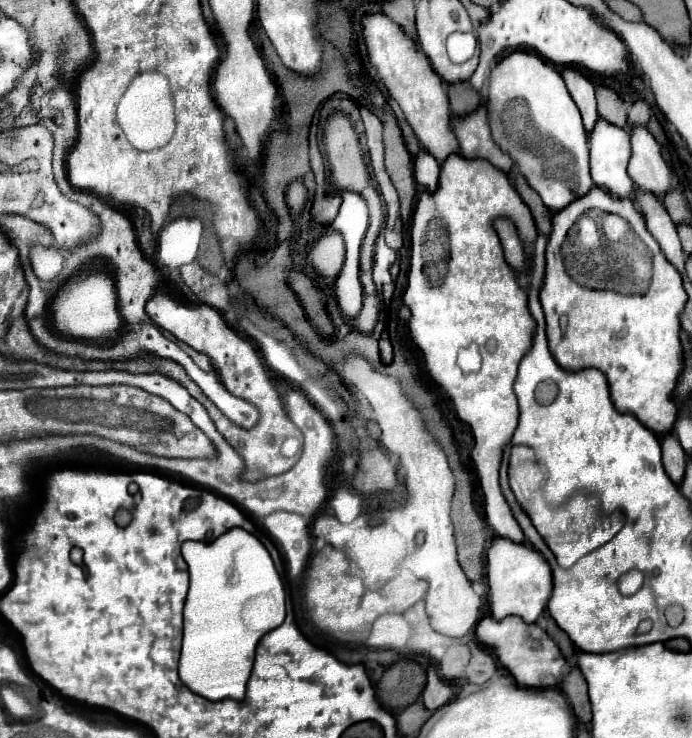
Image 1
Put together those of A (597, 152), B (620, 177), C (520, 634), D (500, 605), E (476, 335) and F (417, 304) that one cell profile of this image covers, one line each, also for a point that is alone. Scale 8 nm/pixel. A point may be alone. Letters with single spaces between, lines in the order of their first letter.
A B
C
D
E F

